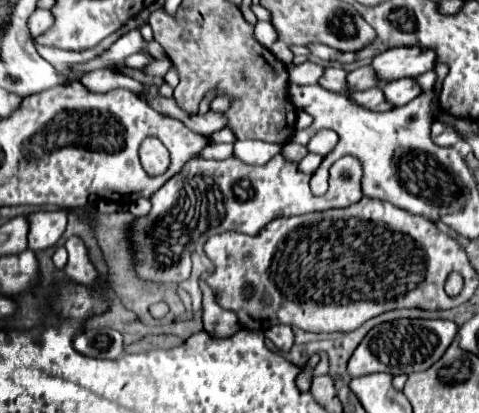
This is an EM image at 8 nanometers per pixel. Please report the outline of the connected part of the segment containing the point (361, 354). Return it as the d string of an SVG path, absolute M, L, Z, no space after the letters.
M396 319L376 325L354 349L354 355L348 361L348 375L362 377L376 371L384 371L390 375L424 371L442 357L442 353L454 341L456 333L456 323L446 319Z

